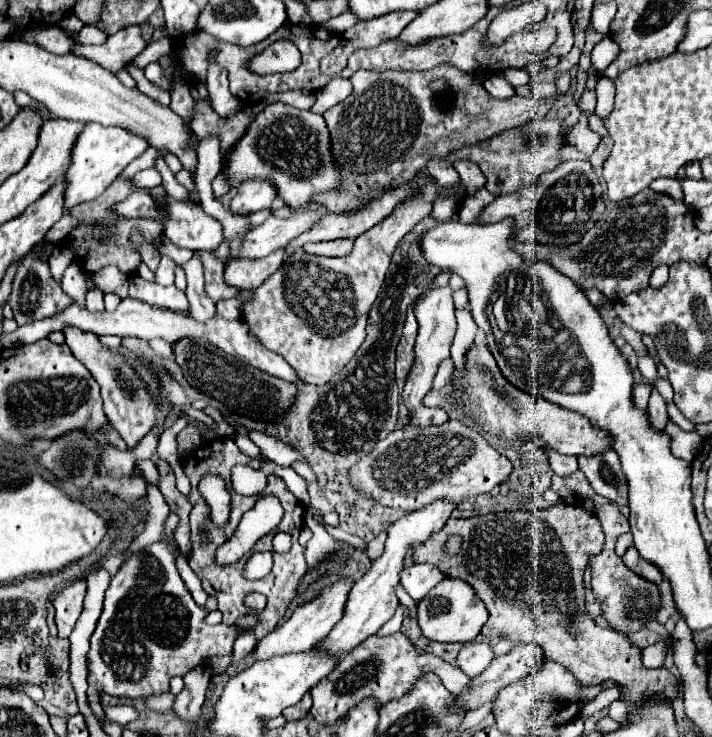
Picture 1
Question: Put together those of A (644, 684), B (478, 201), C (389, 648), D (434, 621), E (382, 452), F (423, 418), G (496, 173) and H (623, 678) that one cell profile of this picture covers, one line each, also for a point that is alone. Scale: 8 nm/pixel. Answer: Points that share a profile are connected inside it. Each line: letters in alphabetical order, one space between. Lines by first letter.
A H
B
C
D
E
F
G

